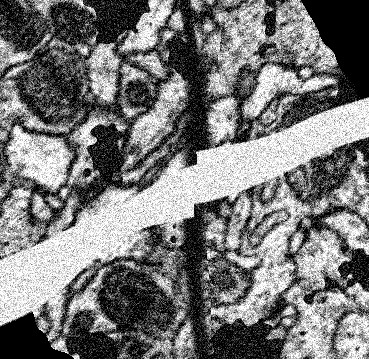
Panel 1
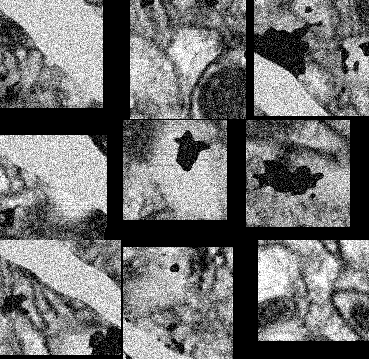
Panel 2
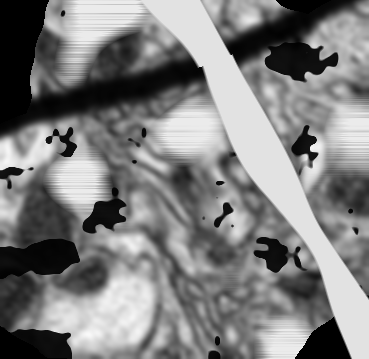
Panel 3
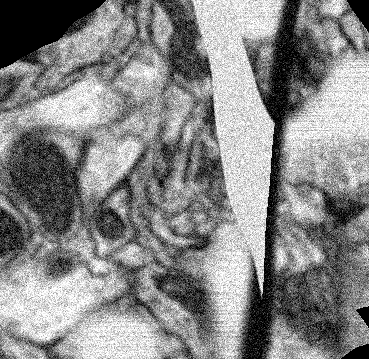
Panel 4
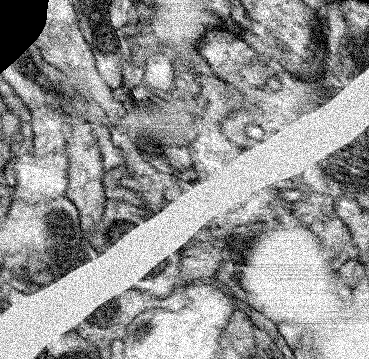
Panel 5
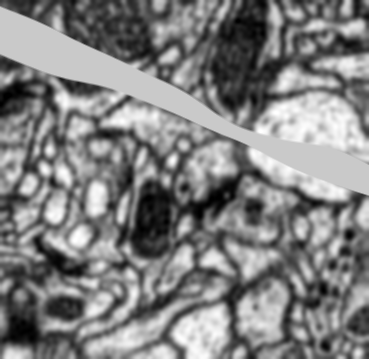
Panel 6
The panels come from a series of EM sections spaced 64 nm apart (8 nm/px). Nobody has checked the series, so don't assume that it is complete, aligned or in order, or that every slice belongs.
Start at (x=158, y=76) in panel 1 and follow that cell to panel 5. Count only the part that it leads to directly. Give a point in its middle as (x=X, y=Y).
(x=199, y=264)

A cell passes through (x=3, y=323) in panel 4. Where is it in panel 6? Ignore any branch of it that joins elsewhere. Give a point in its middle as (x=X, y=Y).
(x=319, y=128)

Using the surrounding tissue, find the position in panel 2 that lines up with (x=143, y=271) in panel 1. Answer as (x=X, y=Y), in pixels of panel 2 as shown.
(x=226, y=64)

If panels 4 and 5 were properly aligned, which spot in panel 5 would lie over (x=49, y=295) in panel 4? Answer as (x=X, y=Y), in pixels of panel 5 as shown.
(x=159, y=353)

